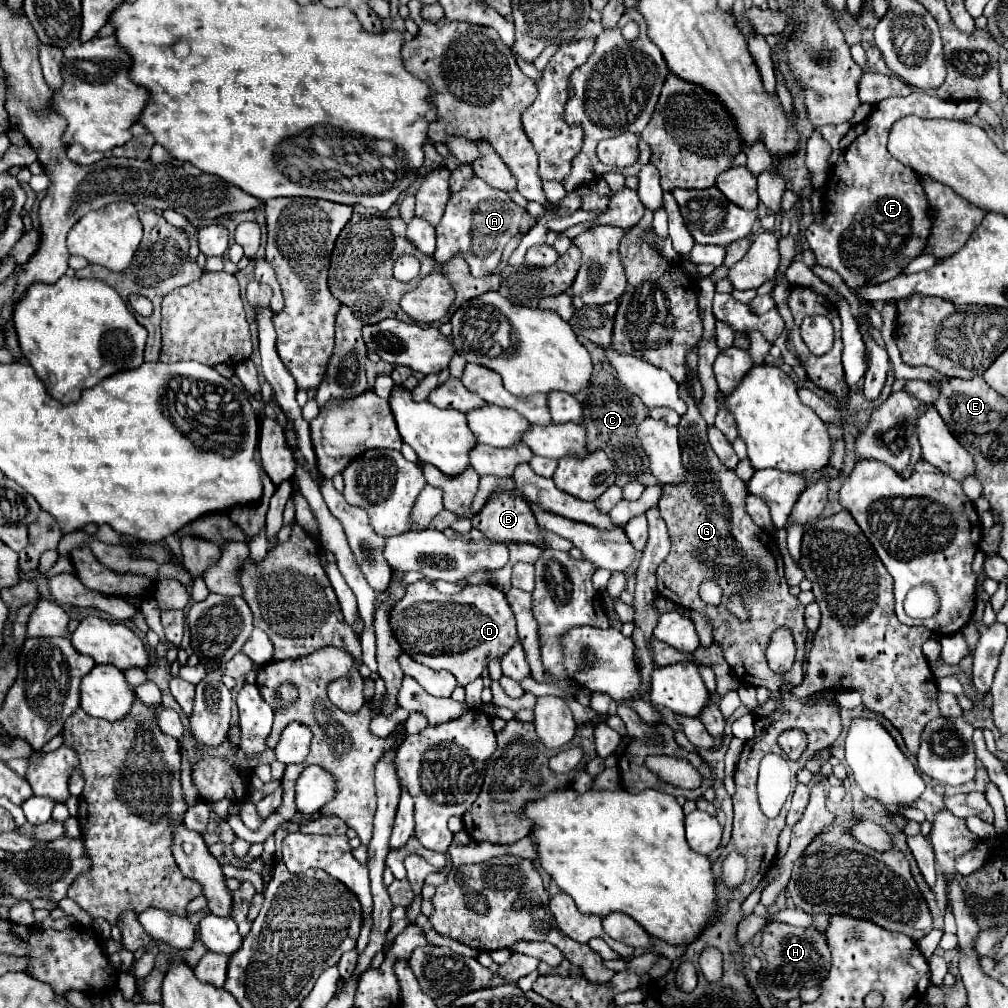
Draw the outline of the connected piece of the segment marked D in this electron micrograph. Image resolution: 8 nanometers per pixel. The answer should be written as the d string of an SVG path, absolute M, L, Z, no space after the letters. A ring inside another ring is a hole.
M417 581L391 611L391 625L405 653L431 669L447 669L465 687L495 657L503 657L517 641L515 617L505 595L493 585L467 585L457 595L443 595L431 583Z

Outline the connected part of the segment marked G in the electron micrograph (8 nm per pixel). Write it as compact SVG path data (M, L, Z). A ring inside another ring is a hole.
M679 385L681 395L687 401L689 411L679 423L679 441L683 451L683 463L687 467L687 481L681 485L665 485L659 501L659 513L669 529L671 553L657 569L657 595L685 607L695 609L711 617L713 639L721 643L723 655L731 665L735 677L743 685L767 687L777 693L787 683L787 673L775 673L765 659L765 647L771 633L777 627L789 627L795 635L799 667L805 659L805 605L789 593L789 585L783 573L783 557L779 547L767 531L757 527L745 513L747 485L713 453L707 441L707 425L701 417L689 389ZM707 579L715 579L723 589L721 605L705 605L699 599L699 585ZM741 593L745 605L751 609L749 621L739 621L727 611L731 595Z

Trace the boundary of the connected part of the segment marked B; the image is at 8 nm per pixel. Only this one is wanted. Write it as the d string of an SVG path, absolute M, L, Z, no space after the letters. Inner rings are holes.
M515 491L493 497L485 509L471 519L471 523L493 541L525 541L545 547L545 537L541 535L529 505Z

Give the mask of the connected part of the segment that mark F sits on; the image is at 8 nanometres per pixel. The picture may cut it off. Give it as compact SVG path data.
M913 91L909 97L891 97L885 101L879 101L873 105L871 115L861 121L859 125L853 125L849 133L841 139L841 153L839 161L831 171L831 183L835 187L835 193L831 193L827 215L823 223L813 223L805 237L817 257L817 263L821 267L829 267L837 271L847 287L851 291L857 291L865 285L879 285L881 281L889 281L897 277L911 259L919 257L925 249L927 237L931 233L931 219L929 219L929 203L925 197L925 191L921 187L919 175L899 163L891 153L887 151L887 137L893 127L893 123L905 115L917 115L923 119L957 119L967 121L971 119L979 109L979 101L941 101L933 95L927 95L923 91Z

